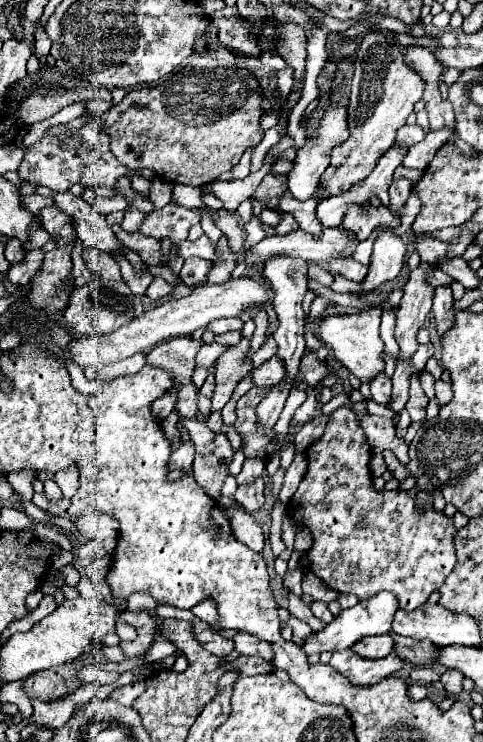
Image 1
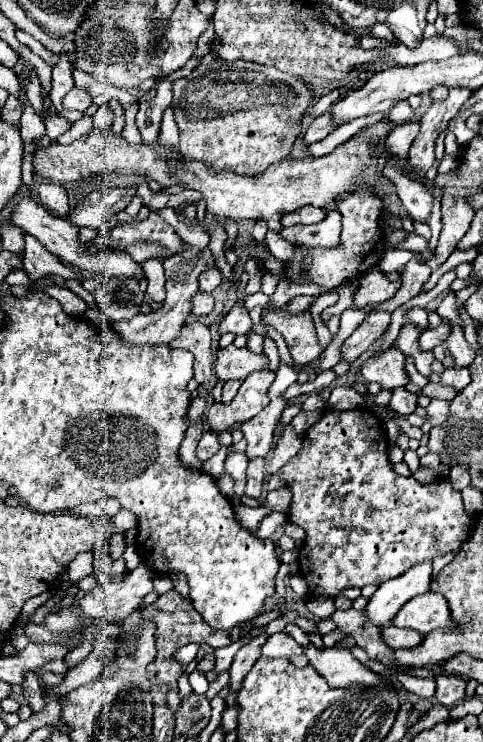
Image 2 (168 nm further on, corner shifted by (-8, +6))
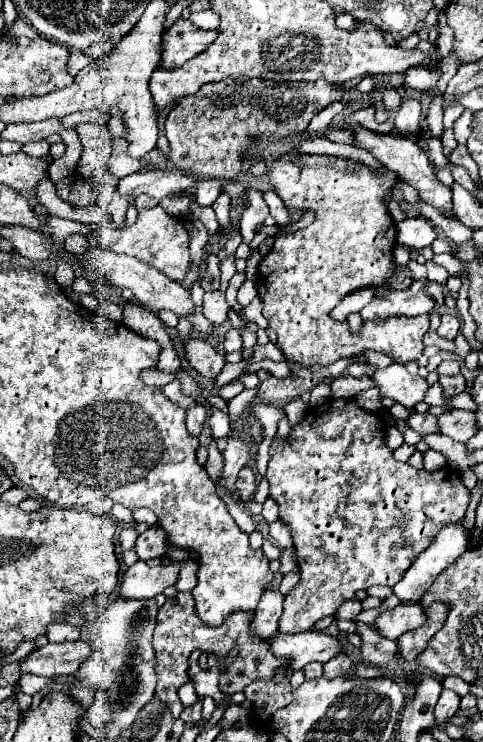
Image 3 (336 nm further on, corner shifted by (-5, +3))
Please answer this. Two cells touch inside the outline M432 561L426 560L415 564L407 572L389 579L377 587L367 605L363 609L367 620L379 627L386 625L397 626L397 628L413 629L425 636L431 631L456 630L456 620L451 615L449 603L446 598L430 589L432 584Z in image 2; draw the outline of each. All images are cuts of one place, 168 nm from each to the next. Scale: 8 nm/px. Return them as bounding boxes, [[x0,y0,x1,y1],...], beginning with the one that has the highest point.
[[363,560,432,627],[392,589,457,636]]

